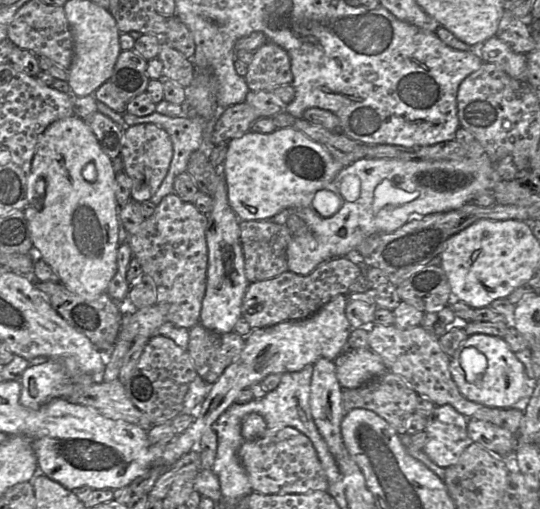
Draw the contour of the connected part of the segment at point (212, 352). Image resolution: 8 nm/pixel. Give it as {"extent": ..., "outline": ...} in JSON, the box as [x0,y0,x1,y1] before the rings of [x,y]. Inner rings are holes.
{"extent":[187,323,245,385],"outline":[[[200,323],[189,329],[187,351],[198,375],[213,385],[234,362],[245,346],[245,338],[236,332],[218,333]]]}

